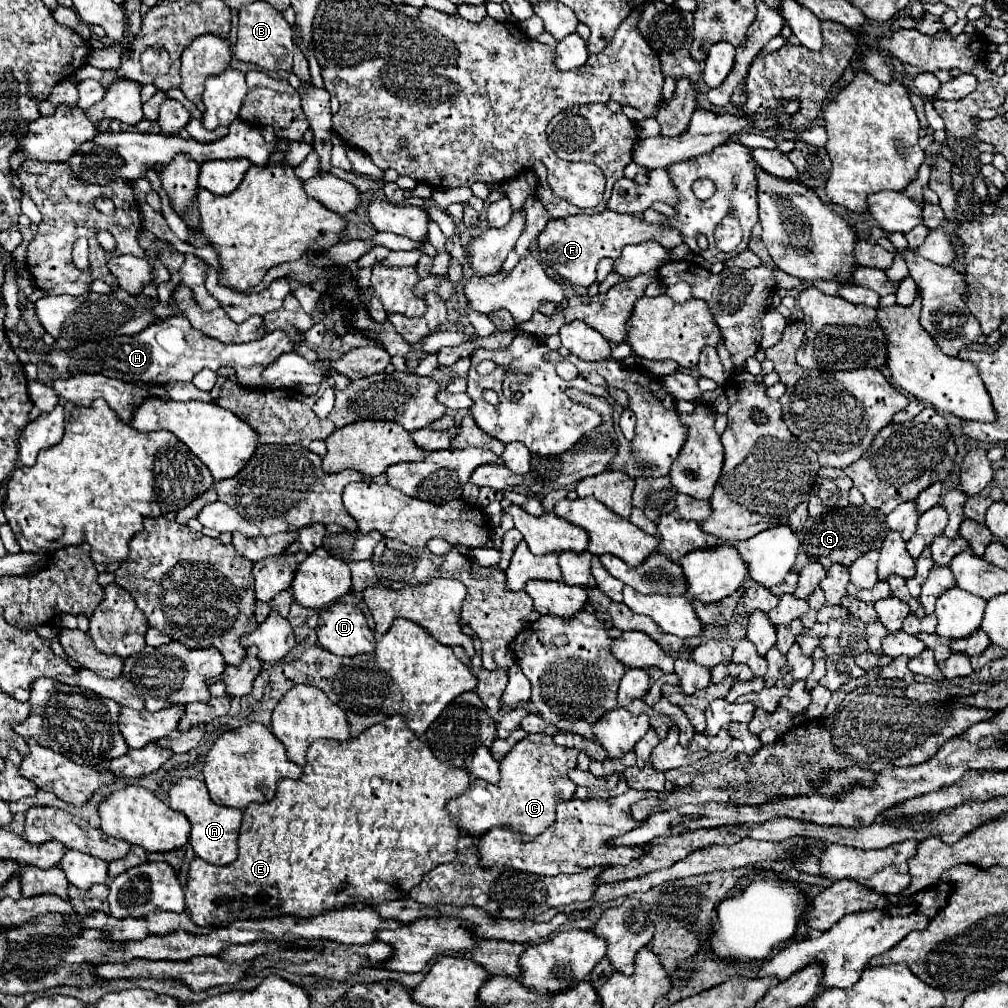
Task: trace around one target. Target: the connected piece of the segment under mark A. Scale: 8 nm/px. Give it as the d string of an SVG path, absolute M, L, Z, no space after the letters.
M194 777L180 779L176 785L172 785L168 801L170 801L172 809L176 809L188 817L188 821L192 825L190 845L200 859L204 859L210 865L228 865L236 859L236 855L238 855L236 841L238 841L238 829L242 823L242 811L240 809L216 805L208 795L206 783L194 779Z

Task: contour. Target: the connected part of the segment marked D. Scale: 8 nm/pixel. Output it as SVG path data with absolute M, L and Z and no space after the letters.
M332 603L318 615L318 641L334 655L372 653L376 639L364 613L348 603Z

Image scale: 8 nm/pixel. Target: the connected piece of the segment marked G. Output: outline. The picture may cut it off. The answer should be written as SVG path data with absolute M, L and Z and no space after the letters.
M862 505L862 507L840 507L836 511L828 511L820 515L820 517L808 517L806 525L798 531L800 535L800 543L802 543L802 551L808 553L814 561L822 563L824 569L828 569L832 563L844 563L850 565L852 561L856 561L862 553L870 551L870 549L880 549L884 535L890 531L890 527L886 525L886 515L880 511L872 511L872 507Z

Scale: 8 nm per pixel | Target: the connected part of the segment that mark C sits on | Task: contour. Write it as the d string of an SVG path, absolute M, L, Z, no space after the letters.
M526 735L500 761L500 783L492 785L482 779L476 779L462 795L454 797L448 803L448 811L458 823L458 827L474 837L484 835L484 831L492 827L508 825L522 831L524 839L532 839L556 819L556 805L574 797L578 785L568 779L568 771L576 767L578 753L580 751L574 747L568 749L556 745L550 735Z

